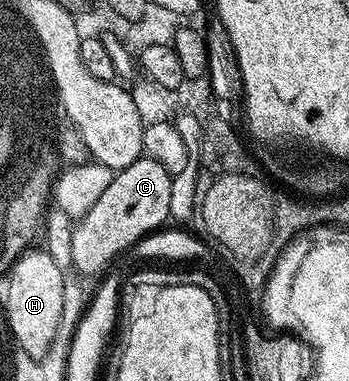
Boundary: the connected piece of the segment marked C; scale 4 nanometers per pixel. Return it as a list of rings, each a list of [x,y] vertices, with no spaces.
[[[141,156],[133,164],[114,175],[109,188],[97,199],[97,204],[86,212],[85,216],[74,223],[72,232],[72,264],[76,271],[83,274],[95,274],[102,266],[107,266],[111,261],[120,257],[115,248],[111,248],[111,234],[127,234],[127,222],[147,222],[147,220],[162,220],[166,223],[171,218],[169,212],[169,188],[173,175],[157,160]]]

